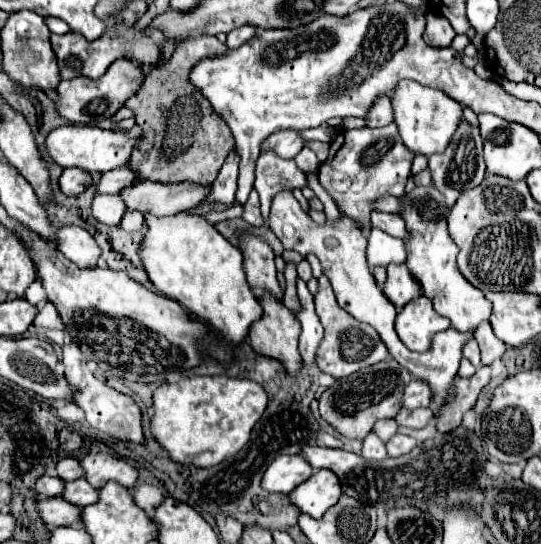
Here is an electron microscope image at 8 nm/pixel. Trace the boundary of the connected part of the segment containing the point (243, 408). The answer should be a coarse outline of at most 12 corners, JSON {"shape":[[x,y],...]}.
{"shape":[[190,377],[154,391],[170,457],[212,467],[250,439],[266,391]]}

